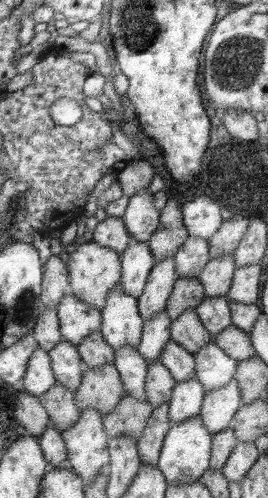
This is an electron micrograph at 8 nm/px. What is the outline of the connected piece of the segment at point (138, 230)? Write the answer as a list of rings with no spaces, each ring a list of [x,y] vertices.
[[[149,187],[129,199],[128,206],[121,219],[133,240],[148,242],[160,225],[159,211],[153,207],[155,194]]]

